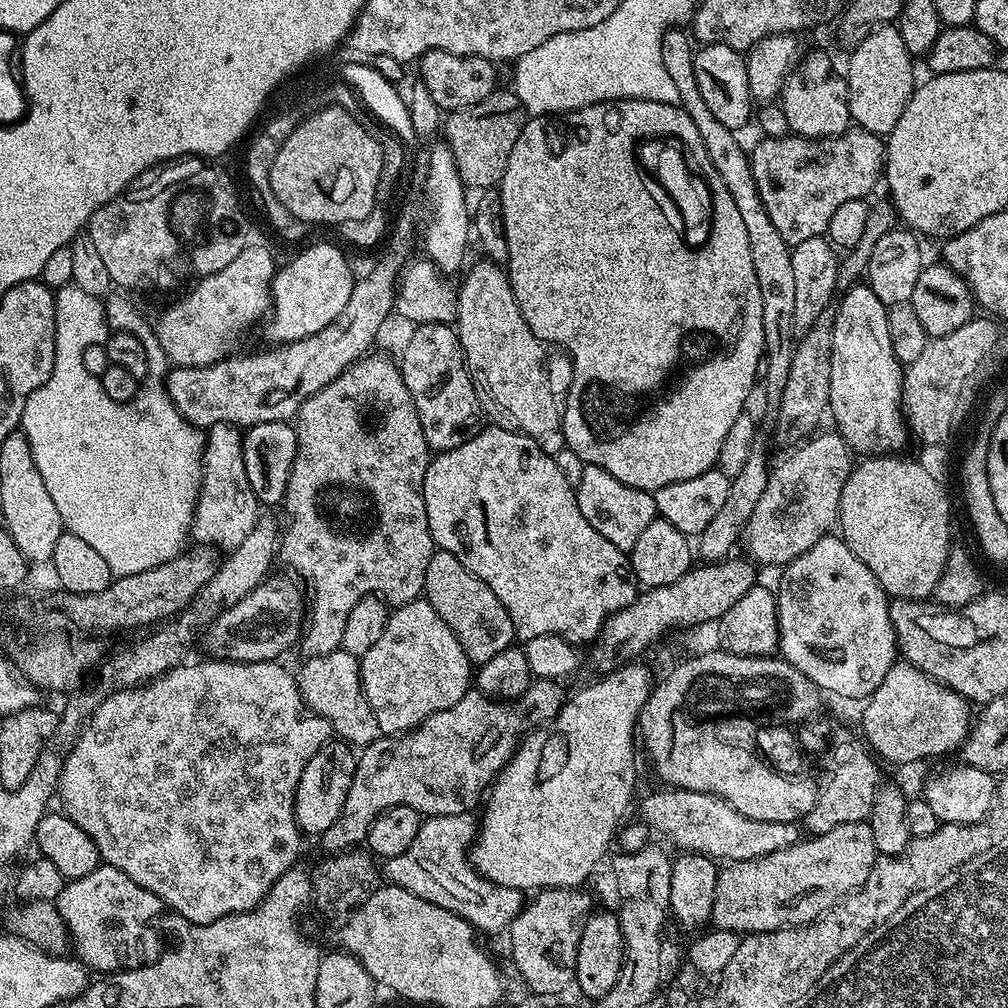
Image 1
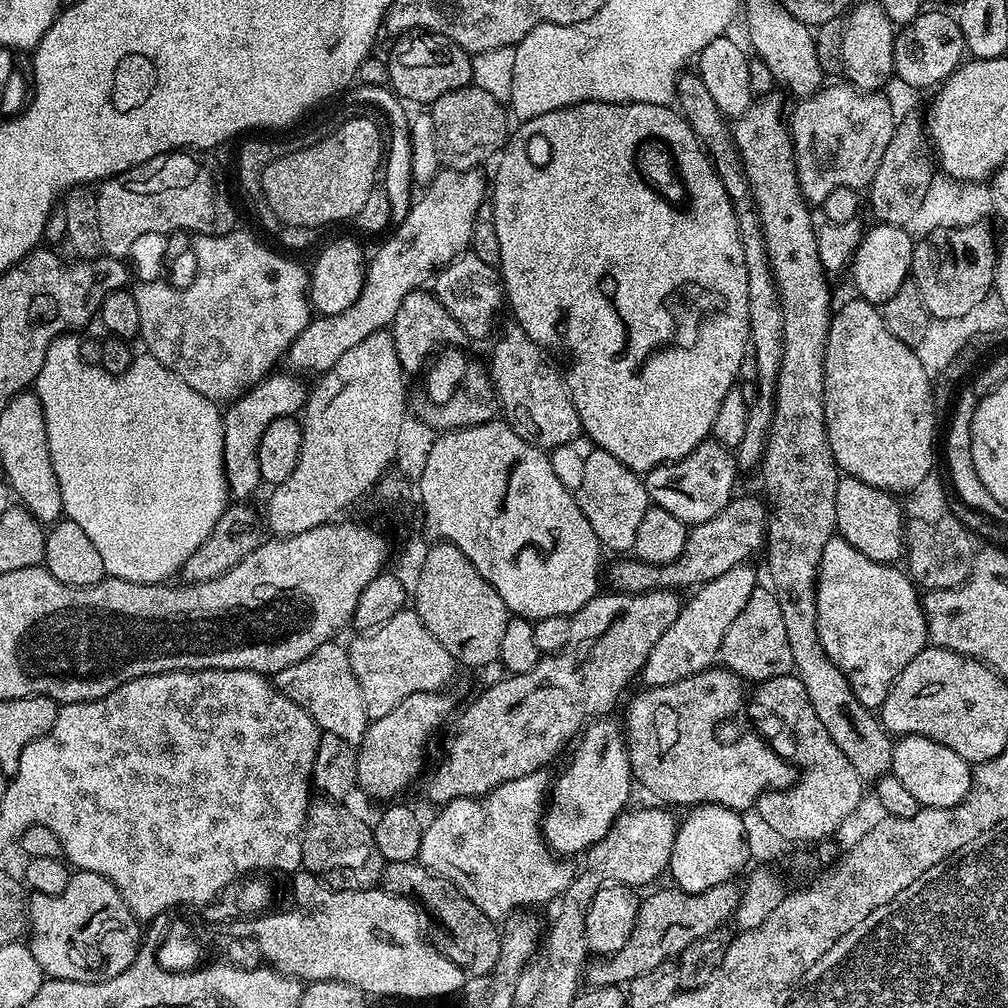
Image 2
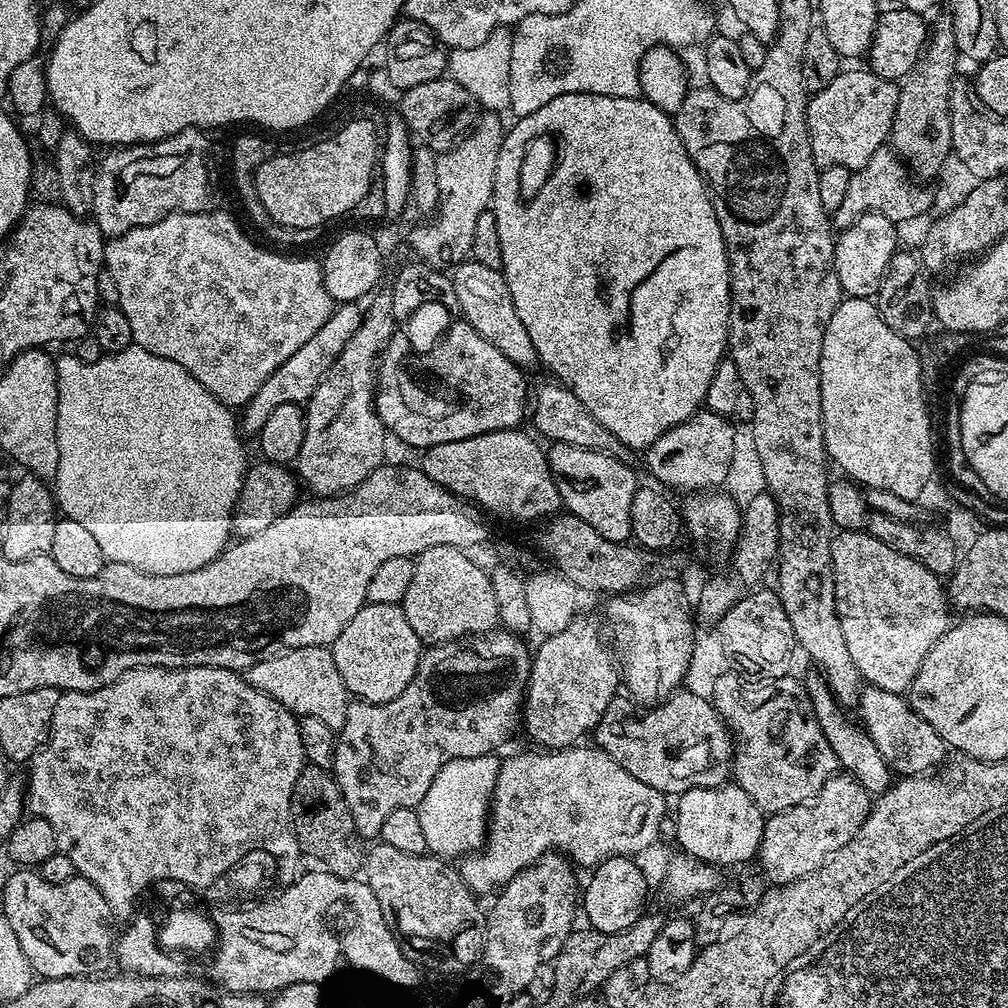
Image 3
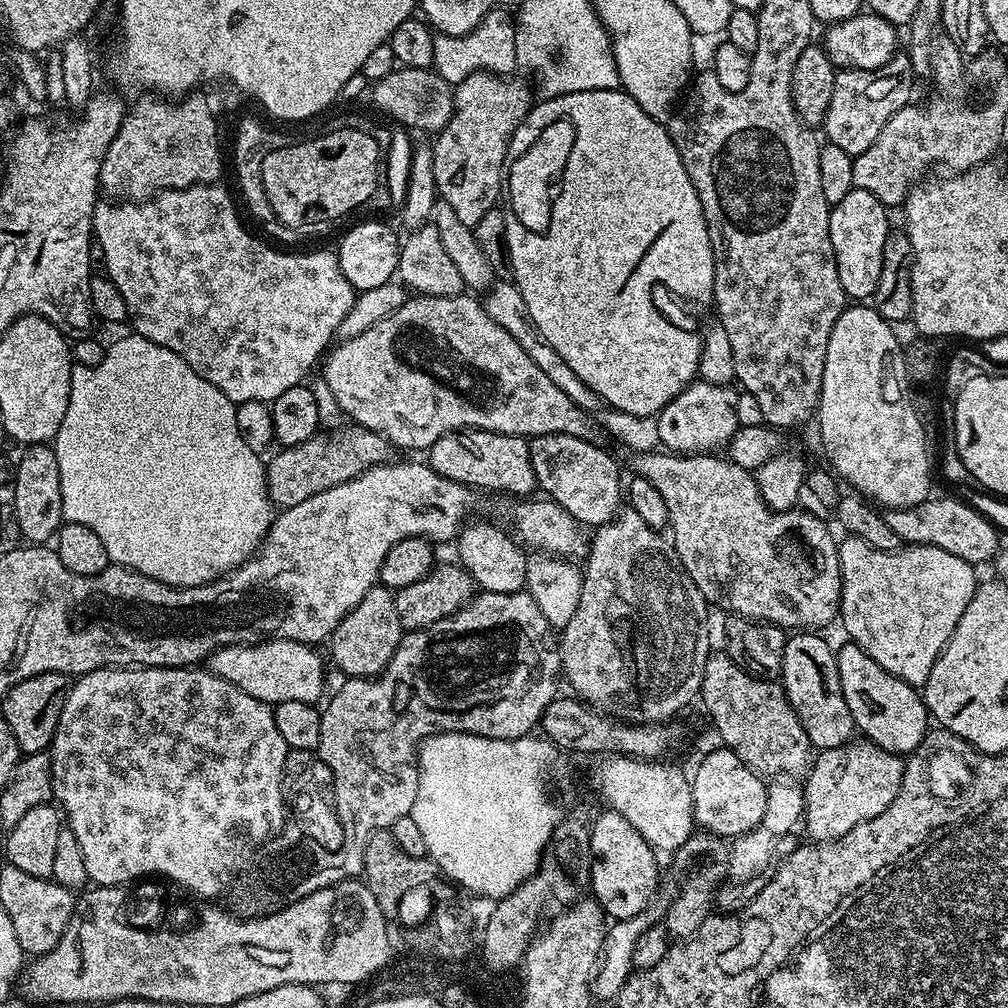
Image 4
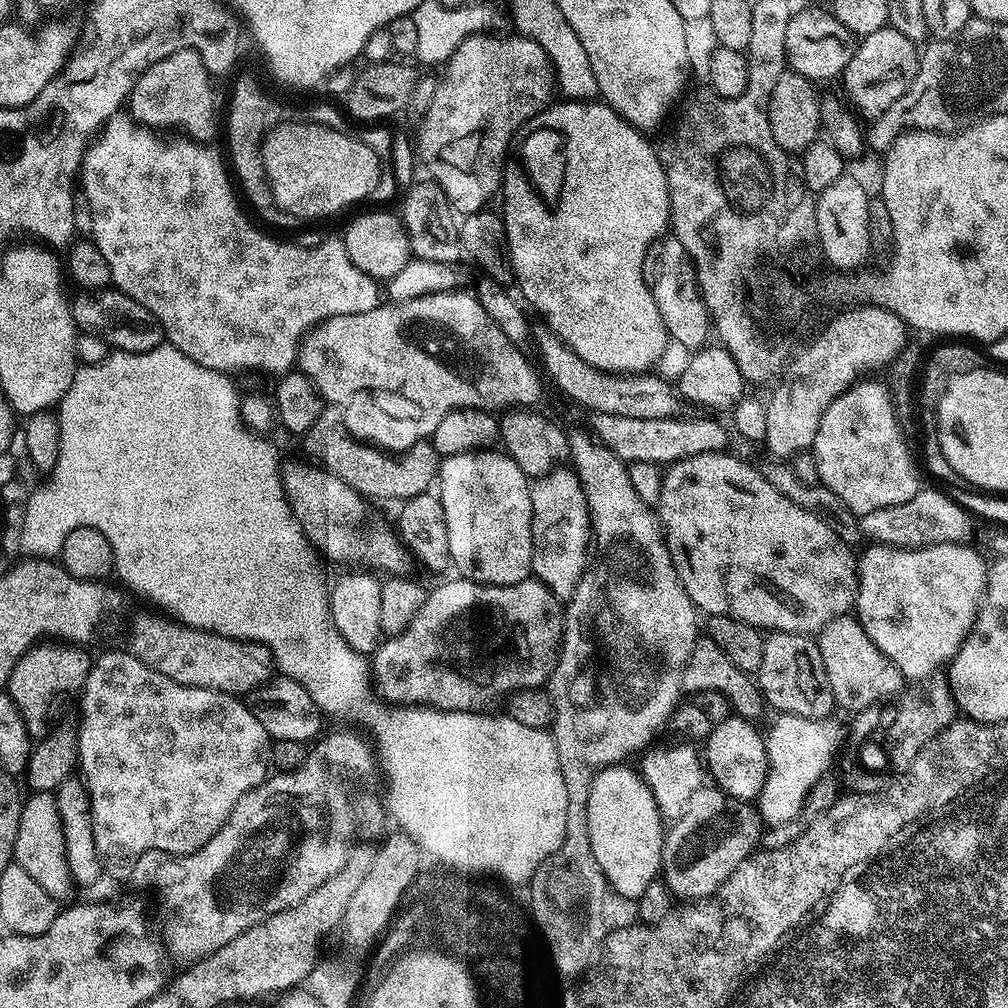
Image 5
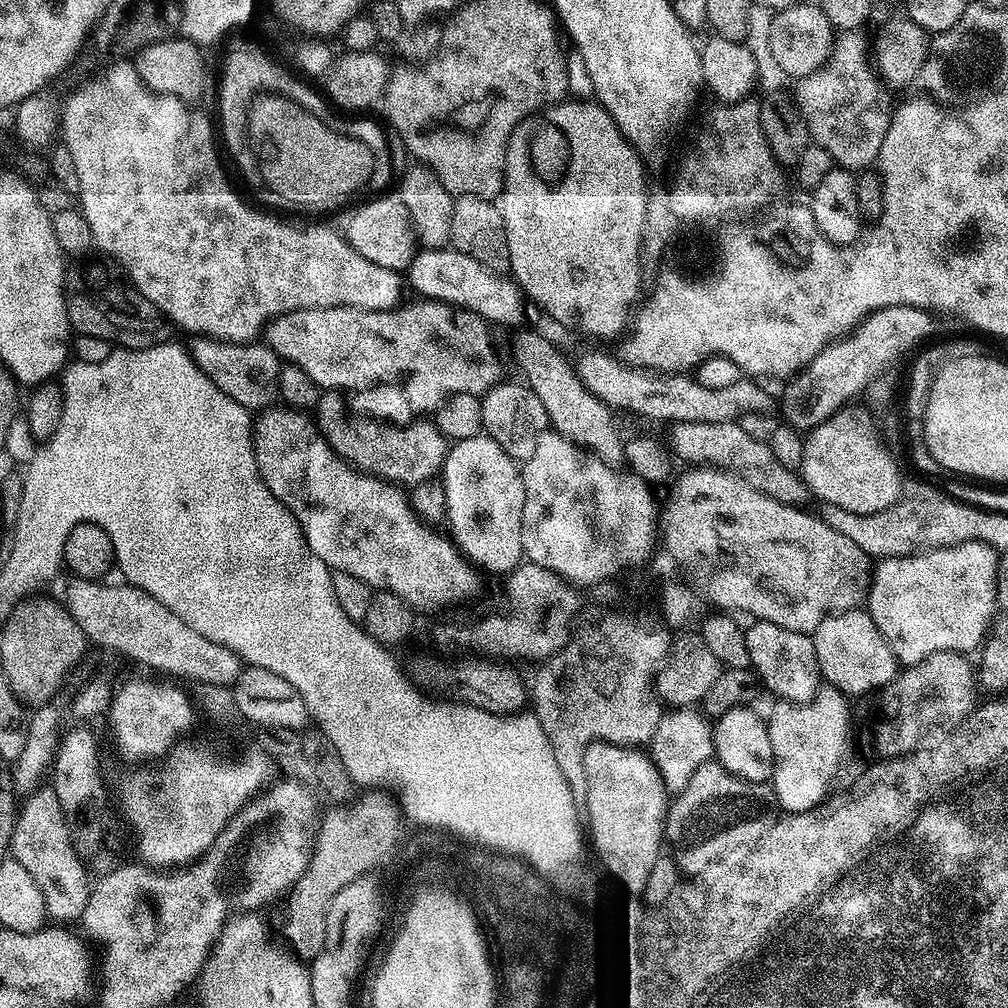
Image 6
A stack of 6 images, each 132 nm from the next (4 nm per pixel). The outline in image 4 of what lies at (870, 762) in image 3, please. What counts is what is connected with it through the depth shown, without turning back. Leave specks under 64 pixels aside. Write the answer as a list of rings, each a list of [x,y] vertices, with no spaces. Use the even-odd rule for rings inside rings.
[[[800,630],[785,639],[778,680],[813,749],[838,747],[853,739],[854,725],[850,708],[846,706],[842,694],[836,654],[833,645],[828,645],[820,634]]]

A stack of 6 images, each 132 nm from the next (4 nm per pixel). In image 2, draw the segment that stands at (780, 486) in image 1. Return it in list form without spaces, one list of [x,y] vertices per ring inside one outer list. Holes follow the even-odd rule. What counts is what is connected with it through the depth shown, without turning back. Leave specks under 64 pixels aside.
[[[740,496],[728,501],[728,505],[714,518],[701,524],[691,525],[688,529],[686,546],[676,560],[668,564],[647,564],[635,558],[620,558],[612,568],[612,580],[617,589],[629,594],[650,592],[654,588],[695,589],[710,582],[734,566],[749,563],[756,551],[763,549],[770,531],[770,512],[756,496]]]

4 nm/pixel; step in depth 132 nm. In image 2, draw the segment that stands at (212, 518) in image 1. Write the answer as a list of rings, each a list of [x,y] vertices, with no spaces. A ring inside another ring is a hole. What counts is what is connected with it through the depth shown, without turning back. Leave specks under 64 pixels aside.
[[[271,373],[259,384],[248,389],[244,395],[231,401],[223,409],[224,418],[224,473],[228,483],[228,491],[237,501],[244,502],[262,488],[260,471],[258,470],[258,442],[262,442],[262,434],[266,434],[266,426],[274,422],[274,418],[296,416],[308,403],[309,385],[303,384],[293,373]]]

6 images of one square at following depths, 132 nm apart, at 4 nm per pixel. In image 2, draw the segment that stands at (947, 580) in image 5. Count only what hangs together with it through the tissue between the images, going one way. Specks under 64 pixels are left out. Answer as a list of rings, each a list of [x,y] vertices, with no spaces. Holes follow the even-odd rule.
[[[837,534],[830,538],[830,542],[826,542],[826,550],[822,550],[820,573],[816,579],[816,629],[824,652],[834,662],[834,666],[842,670],[858,702],[873,710],[879,710],[882,702],[886,702],[886,694],[898,674],[902,674],[902,670],[906,670],[909,662],[929,643],[921,593],[909,573],[904,570],[899,572],[898,569],[891,564],[879,564],[866,558],[866,554],[854,550],[850,542]]]

